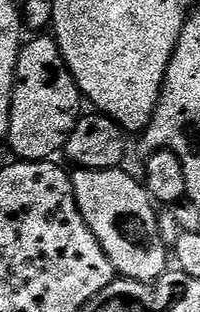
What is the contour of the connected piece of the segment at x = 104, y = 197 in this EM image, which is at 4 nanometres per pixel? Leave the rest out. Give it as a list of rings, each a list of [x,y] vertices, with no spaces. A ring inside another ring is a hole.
[[[79,168],[71,174],[71,183],[73,184],[73,192],[75,193],[75,199],[79,205],[79,211],[83,219],[89,224],[91,231],[97,236],[97,240],[105,248],[105,252],[111,257],[111,263],[115,266],[116,275],[131,278],[134,282],[149,282],[152,283],[155,279],[160,278],[162,274],[167,273],[169,269],[169,242],[163,239],[163,230],[159,227],[159,218],[155,215],[155,209],[157,209],[156,203],[153,201],[150,194],[147,193],[147,187],[142,181],[139,182],[131,174],[126,174],[126,169],[116,168],[114,170],[87,170]]]

